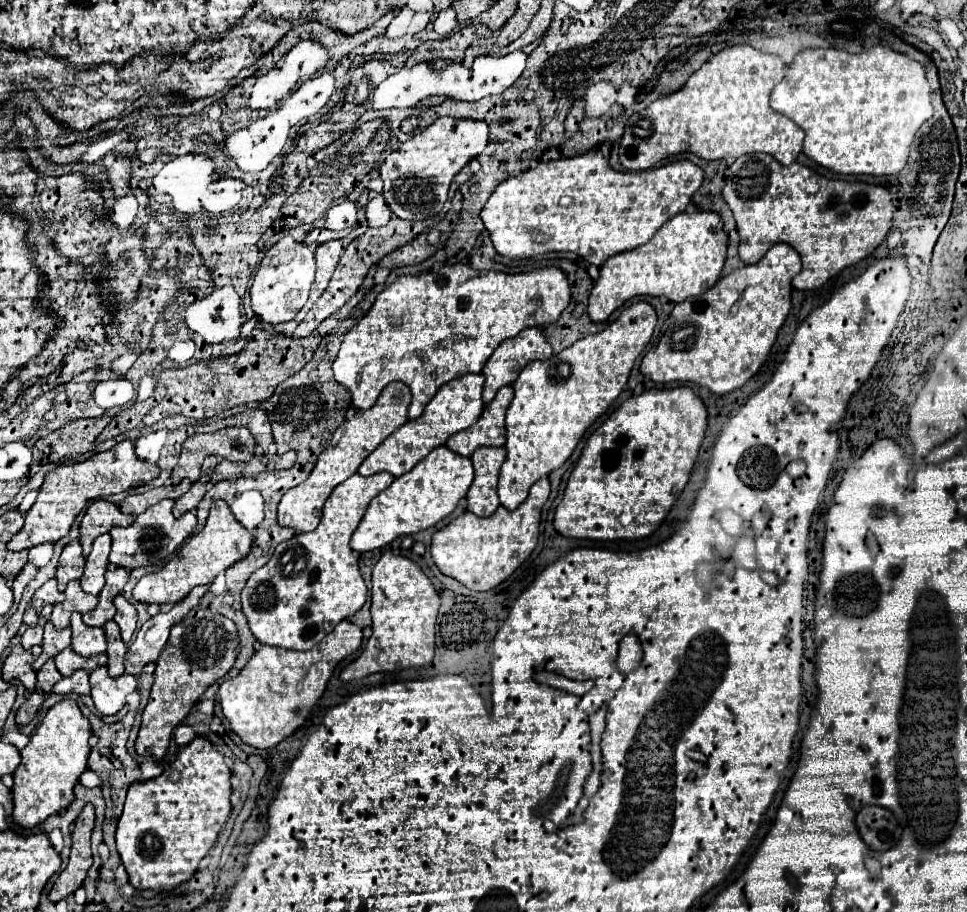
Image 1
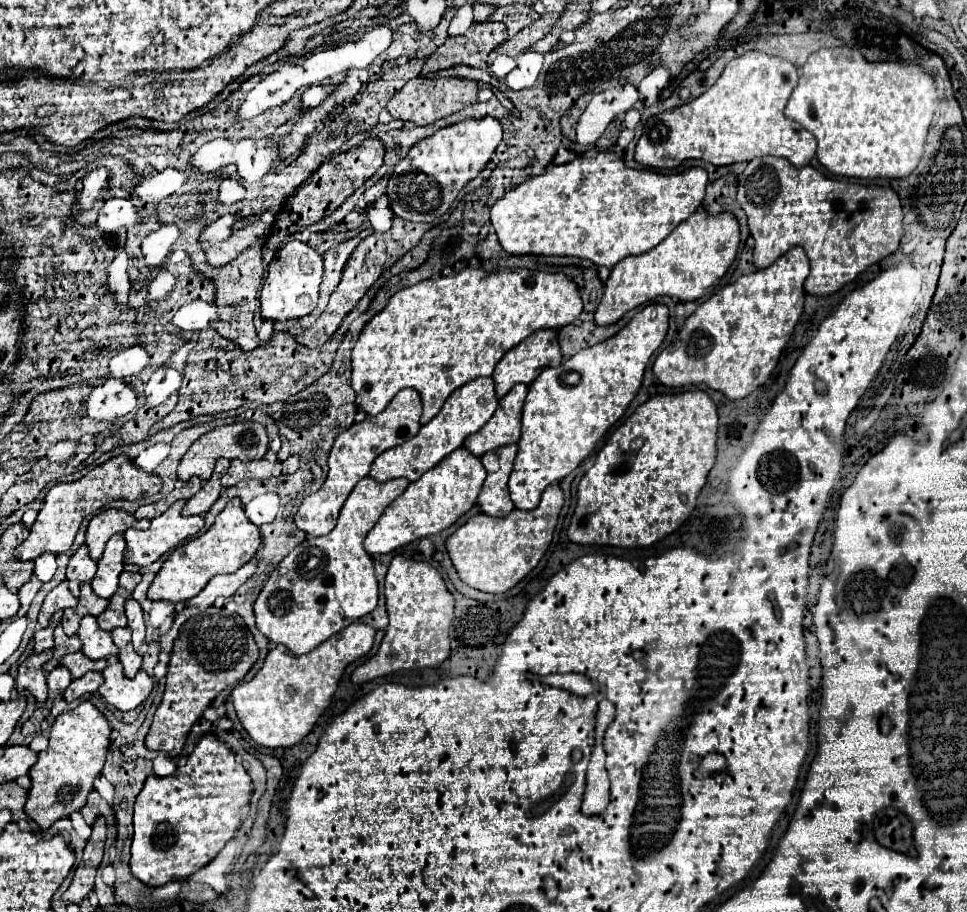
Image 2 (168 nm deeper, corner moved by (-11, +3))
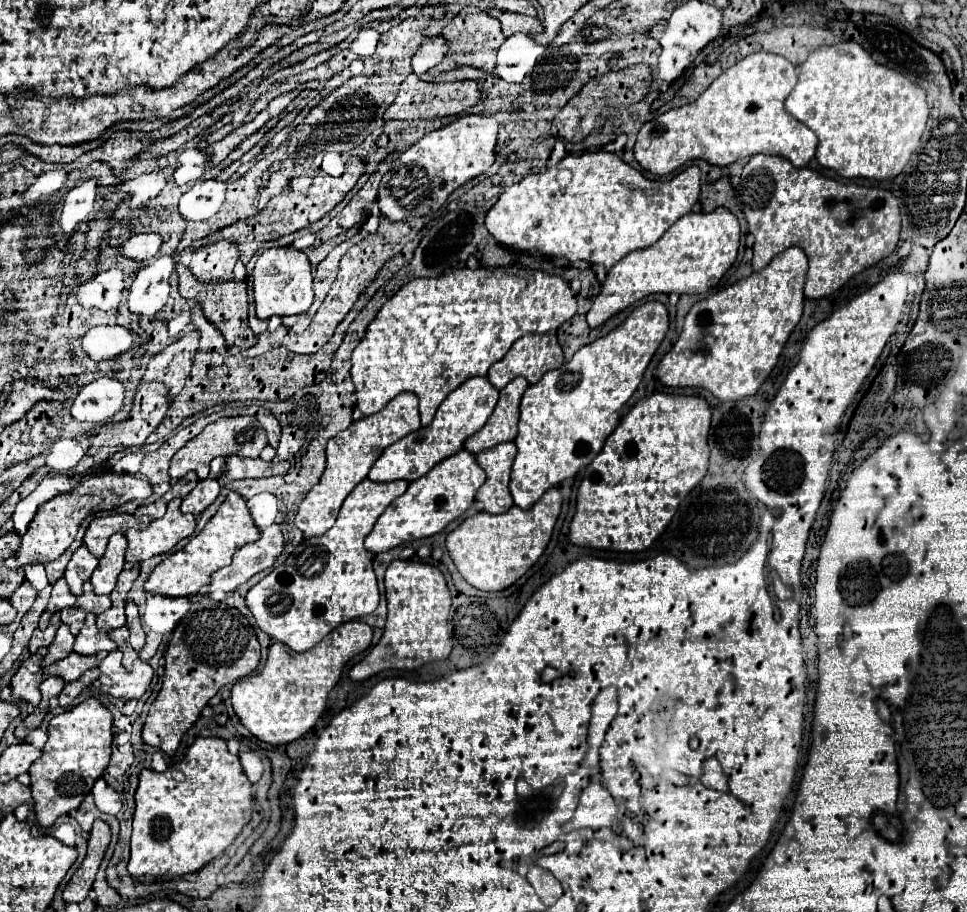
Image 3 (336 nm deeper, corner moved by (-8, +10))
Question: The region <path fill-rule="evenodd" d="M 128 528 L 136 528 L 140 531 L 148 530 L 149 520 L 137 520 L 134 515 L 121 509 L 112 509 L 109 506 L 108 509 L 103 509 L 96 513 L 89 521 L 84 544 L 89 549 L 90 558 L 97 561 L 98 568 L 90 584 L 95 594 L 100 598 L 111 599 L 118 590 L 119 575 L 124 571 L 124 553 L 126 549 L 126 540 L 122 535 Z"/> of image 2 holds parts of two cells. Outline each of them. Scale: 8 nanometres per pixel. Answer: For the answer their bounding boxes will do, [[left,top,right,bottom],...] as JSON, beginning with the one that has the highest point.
[[85,509,149,561],[91,534,126,599]]

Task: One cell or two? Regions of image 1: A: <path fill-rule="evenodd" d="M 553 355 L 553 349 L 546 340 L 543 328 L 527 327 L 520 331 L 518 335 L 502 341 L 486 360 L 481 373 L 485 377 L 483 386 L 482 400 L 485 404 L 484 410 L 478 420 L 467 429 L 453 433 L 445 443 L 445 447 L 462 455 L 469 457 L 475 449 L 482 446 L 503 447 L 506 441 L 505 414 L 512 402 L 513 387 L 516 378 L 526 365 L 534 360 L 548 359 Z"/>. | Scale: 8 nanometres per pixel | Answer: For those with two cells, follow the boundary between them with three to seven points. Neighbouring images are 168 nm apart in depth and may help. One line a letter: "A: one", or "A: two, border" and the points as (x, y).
A: two, border (510, 386), (502, 386), (493, 398), (485, 404)

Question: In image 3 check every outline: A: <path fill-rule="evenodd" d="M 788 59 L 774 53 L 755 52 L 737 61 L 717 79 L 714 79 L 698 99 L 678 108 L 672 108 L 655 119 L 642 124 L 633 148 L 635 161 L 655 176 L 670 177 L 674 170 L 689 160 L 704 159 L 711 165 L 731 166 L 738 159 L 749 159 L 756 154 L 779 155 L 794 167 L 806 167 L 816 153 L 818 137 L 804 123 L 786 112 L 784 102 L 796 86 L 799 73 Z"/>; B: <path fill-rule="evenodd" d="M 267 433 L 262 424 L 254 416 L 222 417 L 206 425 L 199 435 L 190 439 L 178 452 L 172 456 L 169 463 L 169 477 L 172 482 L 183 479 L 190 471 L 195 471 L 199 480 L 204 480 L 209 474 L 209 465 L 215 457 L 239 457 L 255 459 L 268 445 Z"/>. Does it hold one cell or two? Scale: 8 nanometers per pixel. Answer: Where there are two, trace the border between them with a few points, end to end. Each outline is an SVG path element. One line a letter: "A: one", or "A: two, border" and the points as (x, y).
A: one
B: one

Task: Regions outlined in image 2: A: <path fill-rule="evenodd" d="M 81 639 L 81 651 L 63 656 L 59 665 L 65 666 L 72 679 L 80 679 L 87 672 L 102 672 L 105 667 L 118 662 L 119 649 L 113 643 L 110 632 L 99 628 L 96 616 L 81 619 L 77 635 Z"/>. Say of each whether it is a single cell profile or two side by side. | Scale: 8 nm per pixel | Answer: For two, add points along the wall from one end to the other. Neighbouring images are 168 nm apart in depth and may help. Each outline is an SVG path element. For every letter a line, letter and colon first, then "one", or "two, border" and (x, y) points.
A: two, border (79, 651), (91, 659), (99, 659), (112, 654), (117, 655)

